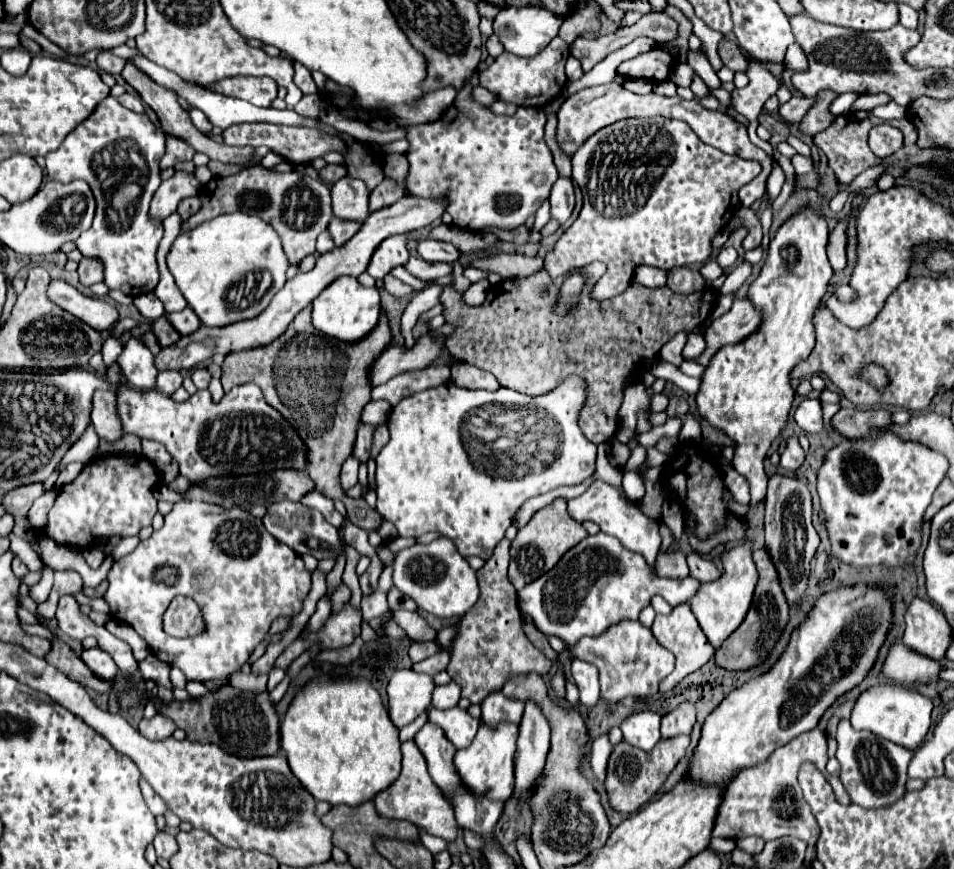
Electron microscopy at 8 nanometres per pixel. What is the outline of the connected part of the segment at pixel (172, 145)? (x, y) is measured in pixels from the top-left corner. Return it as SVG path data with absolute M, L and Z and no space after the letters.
M167 135L167 149L165 149L165 155L161 157L161 167L173 167L177 161L193 159L193 153L195 149L187 141Z

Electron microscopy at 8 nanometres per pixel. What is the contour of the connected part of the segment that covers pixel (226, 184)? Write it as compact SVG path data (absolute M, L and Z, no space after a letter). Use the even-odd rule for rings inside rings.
M263 165L247 167L227 177L213 177L207 185L201 187L199 199L201 199L199 213L183 221L181 233L191 231L195 229L195 225L201 225L203 221L209 221L217 215L245 211L249 215L259 215L277 231L277 235L281 237L283 249L289 257L289 263L299 263L305 255L315 253L317 235L325 231L329 227L329 221L333 219L329 187L325 183L299 171L281 173L275 169L267 169ZM291 189L293 189L293 207L289 207Z

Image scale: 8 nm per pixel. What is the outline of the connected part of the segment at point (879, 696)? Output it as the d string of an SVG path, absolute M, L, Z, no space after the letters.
M885 683L869 687L857 697L857 703L851 713L851 725L855 729L869 729L871 733L889 739L897 745L903 745L907 749L915 749L921 745L931 727L931 709L933 709L931 699L921 695L919 691Z

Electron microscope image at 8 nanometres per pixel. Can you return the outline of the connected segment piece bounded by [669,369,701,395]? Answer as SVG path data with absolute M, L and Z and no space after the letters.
M675 369L675 371L669 373L669 381L675 383L677 387L681 387L684 392L693 393L693 395L695 395L695 393L699 391L699 387L701 387L701 379L685 375L685 373L681 373L679 369Z

